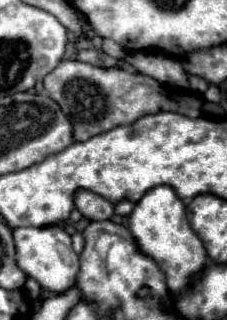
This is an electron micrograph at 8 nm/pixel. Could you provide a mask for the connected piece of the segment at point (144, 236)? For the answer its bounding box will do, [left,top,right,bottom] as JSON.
[129,185,207,297]

